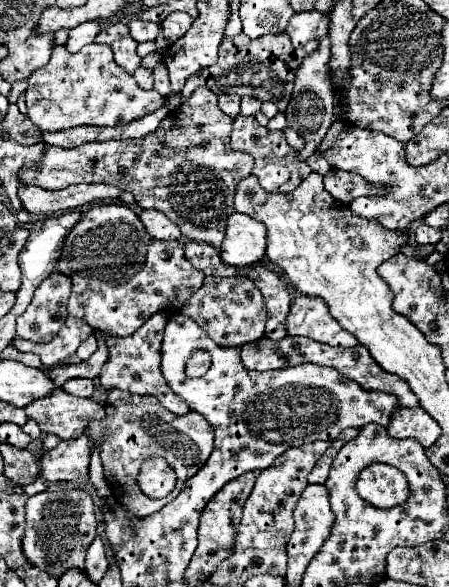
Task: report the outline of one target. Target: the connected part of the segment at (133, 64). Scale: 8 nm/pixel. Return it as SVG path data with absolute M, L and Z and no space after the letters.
M118 38L112 42L114 50L114 62L128 74L134 74L134 70L140 66L140 56L136 52L138 42L134 38Z

